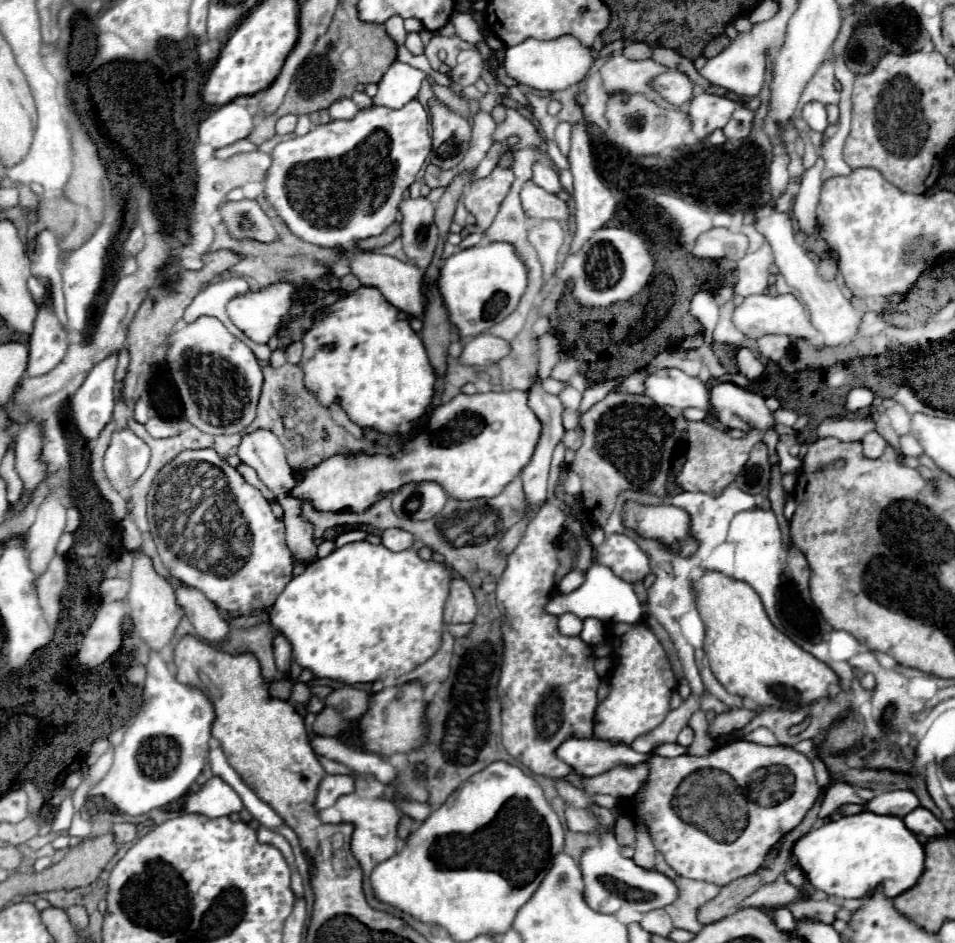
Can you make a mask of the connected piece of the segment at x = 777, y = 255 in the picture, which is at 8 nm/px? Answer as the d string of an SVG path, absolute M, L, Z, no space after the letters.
M764 204L764 206L754 208L754 226L766 238L766 242L772 246L774 260L776 260L776 266L778 266L780 274L784 276L788 286L794 288L800 294L802 302L806 304L806 308L810 312L810 318L812 318L812 326L820 332L820 340L818 342L822 342L824 346L840 346L840 344L852 342L858 336L860 316L852 308L850 300L842 294L838 282L836 280L824 280L818 274L818 268L810 260L806 250L796 242L790 214L788 212L780 212L776 208L776 204L774 206Z

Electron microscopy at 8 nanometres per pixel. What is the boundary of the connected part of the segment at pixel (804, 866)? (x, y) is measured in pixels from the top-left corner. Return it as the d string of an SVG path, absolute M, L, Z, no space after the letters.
M874 812L842 816L836 822L826 822L818 828L810 830L808 834L804 834L802 838L796 840L796 844L790 850L790 856L792 856L792 864L800 866L808 884L814 890L822 890L828 896L836 896L840 900L868 896L870 892L874 892L876 884L882 884L886 896L894 898L894 896L906 892L908 888L912 888L924 872L924 848L916 840L916 836L904 826L904 822L900 818L880 816Z

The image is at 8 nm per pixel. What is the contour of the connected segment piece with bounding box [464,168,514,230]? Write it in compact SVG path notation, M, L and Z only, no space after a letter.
M496 168L486 178L476 180L466 188L464 204L466 210L474 214L476 226L480 230L486 230L492 224L512 182L514 174L508 168Z

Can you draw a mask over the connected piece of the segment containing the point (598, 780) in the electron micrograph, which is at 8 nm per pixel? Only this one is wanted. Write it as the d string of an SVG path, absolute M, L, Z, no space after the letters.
M642 762L635 766L635 768L626 768L617 766L614 772L605 772L604 774L594 776L590 780L582 780L586 784L586 792L588 794L610 794L616 798L622 796L634 796L640 787L640 784L648 776L649 766L646 762Z

